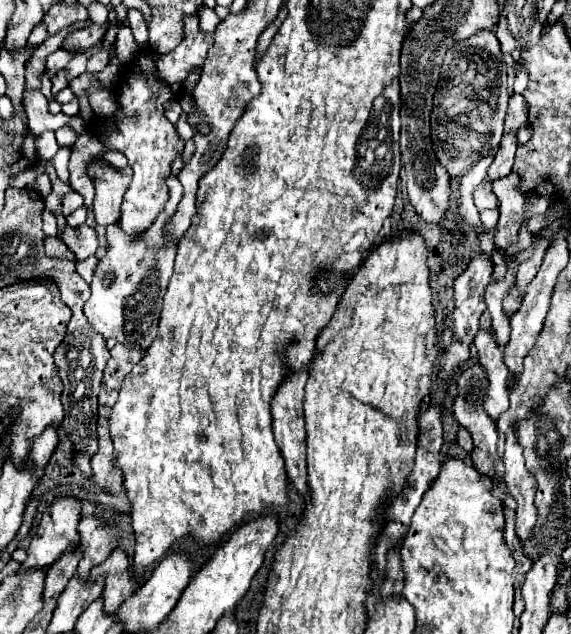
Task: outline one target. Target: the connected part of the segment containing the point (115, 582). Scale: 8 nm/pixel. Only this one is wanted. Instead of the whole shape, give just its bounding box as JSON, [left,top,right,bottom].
[91,548,147,614]

